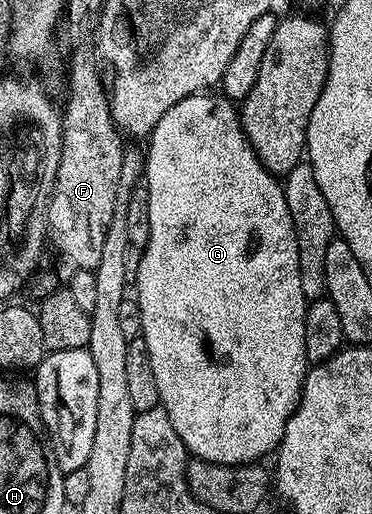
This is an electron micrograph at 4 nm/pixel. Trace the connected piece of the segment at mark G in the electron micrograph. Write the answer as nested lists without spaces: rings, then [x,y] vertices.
[[[221,93],[188,95],[183,97],[183,101],[171,105],[171,109],[167,109],[153,126],[152,133],[147,136],[147,143],[149,151],[144,152],[143,186],[149,195],[149,240],[140,252],[141,260],[135,263],[135,298],[143,313],[141,338],[151,357],[151,373],[155,373],[155,385],[159,385],[160,406],[171,417],[171,425],[175,425],[175,433],[179,433],[190,456],[232,467],[256,463],[264,460],[264,455],[272,456],[281,444],[287,421],[301,400],[307,370],[303,337],[307,300],[299,285],[299,245],[295,237],[295,225],[291,221],[291,209],[287,209],[285,188],[282,180],[258,161],[255,149],[241,128],[238,104],[232,99],[226,99]]]

